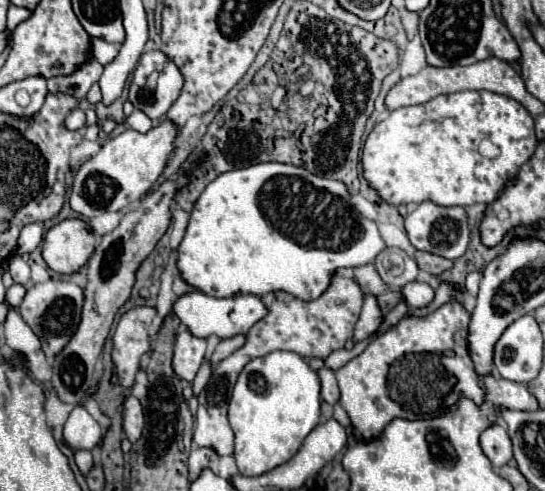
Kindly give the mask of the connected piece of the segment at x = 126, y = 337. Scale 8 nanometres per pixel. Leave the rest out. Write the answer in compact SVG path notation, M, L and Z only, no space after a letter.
M134 307L122 315L116 326L112 359L122 387L132 389L140 359L150 351L148 331L156 313L154 307Z

